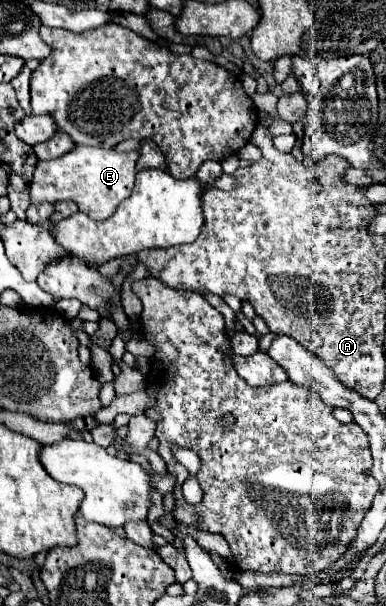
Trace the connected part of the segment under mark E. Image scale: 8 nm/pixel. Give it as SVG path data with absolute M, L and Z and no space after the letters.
M75 147L63 157L37 161L31 181L31 203L57 203L69 199L75 201L83 213L93 215L93 219L105 219L125 197L129 197L137 173L135 163L137 151L117 153L101 147Z

